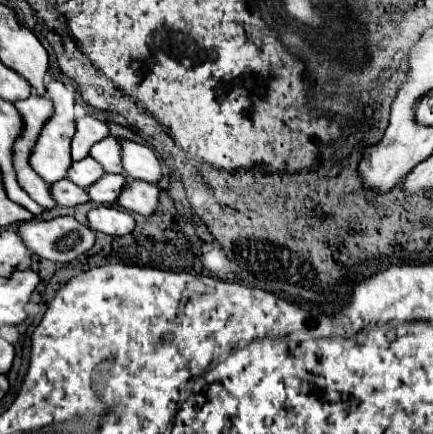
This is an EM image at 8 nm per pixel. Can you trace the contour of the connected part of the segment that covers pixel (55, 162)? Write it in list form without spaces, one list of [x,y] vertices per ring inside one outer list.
[[[52,80],[46,84],[46,96],[54,104],[54,114],[42,124],[38,140],[30,152],[30,166],[40,178],[44,178],[48,184],[52,184],[60,178],[66,178],[68,164],[72,164],[70,140],[72,140],[72,132],[74,132],[74,90],[64,86],[62,82]]]

